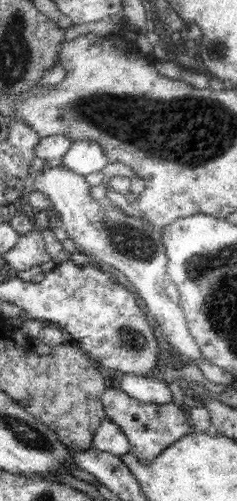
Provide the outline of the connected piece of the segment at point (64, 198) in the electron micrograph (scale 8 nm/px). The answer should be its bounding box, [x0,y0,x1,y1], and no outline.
[33,161,205,364]

